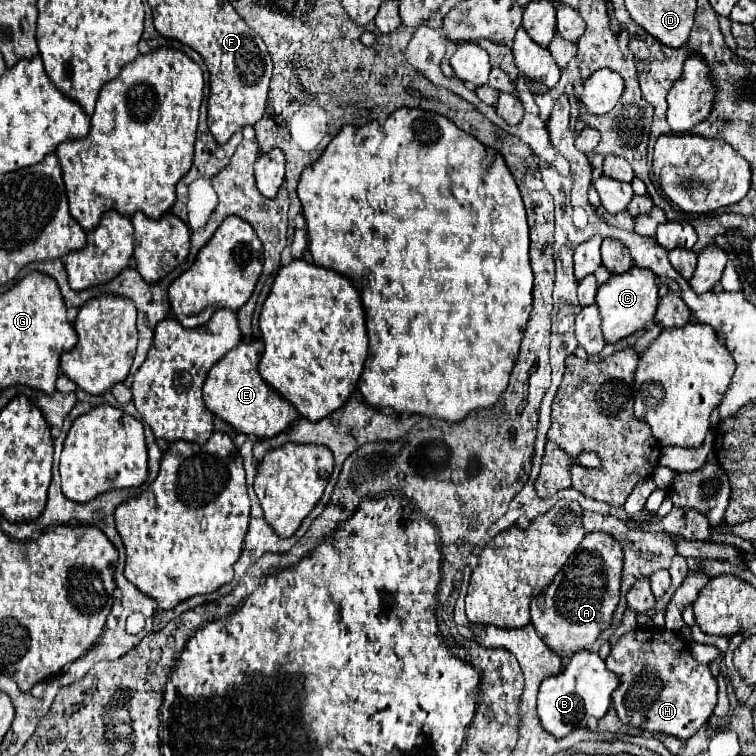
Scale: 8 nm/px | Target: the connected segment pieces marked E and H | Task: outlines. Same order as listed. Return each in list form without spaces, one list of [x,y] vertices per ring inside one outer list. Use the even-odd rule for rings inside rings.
[[[240,341],[238,347],[230,349],[222,361],[218,361],[208,371],[208,377],[204,381],[204,403],[216,417],[230,423],[238,433],[270,439],[282,433],[298,417],[298,411],[260,377],[260,355],[260,341]]]
[[[632,629],[624,633],[612,645],[606,657],[606,669],[620,679],[620,685],[612,693],[612,705],[620,721],[626,725],[646,729],[650,733],[666,733],[678,739],[688,739],[710,719],[716,707],[718,683],[712,677],[710,667],[704,663],[698,663],[690,651],[690,645],[668,629],[652,629],[652,631]]]

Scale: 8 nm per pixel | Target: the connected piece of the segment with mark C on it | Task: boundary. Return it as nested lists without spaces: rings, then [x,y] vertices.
[[[630,267],[622,275],[612,275],[604,285],[598,287],[596,305],[602,315],[602,333],[606,343],[616,343],[644,329],[654,319],[656,305],[658,305],[656,275],[650,269],[642,269],[642,267]]]

